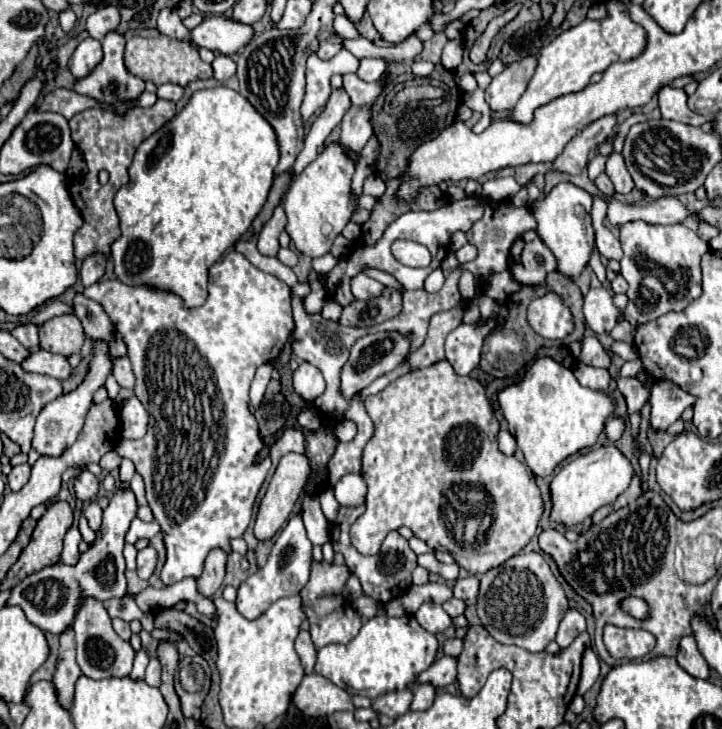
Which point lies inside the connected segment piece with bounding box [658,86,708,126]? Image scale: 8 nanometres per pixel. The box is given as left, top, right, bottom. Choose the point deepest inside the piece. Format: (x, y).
(672, 101)

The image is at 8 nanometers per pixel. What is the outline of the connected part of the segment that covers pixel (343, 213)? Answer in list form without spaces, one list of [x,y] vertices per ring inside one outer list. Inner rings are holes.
[[[340,142],[326,144],[314,162],[310,162],[304,172],[290,184],[286,196],[284,196],[284,210],[288,216],[286,232],[290,234],[296,248],[310,256],[322,256],[330,252],[334,236],[342,232],[342,228],[350,222],[350,216],[356,208],[356,196],[352,194],[352,176],[354,176],[356,164],[348,156],[348,150]],[[322,224],[330,224],[332,232],[322,234]]]

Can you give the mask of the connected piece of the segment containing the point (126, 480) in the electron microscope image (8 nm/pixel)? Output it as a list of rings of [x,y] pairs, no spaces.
[[[124,458],[122,464],[120,464],[120,482],[122,482],[122,486],[128,486],[128,484],[130,484],[134,472],[136,472],[136,470],[134,470],[134,464],[132,464],[128,458]]]

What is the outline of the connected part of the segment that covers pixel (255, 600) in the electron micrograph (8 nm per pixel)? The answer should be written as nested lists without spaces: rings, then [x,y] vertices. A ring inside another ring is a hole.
[[[294,514],[294,516],[290,516],[290,520],[282,528],[282,532],[278,534],[278,538],[276,538],[276,542],[272,546],[272,552],[268,556],[268,562],[256,574],[248,576],[246,582],[242,582],[242,586],[238,588],[236,606],[238,606],[240,614],[244,618],[248,618],[248,620],[254,620],[274,600],[298,594],[304,588],[304,584],[308,582],[310,568],[312,568],[312,542],[306,536],[302,514]]]

